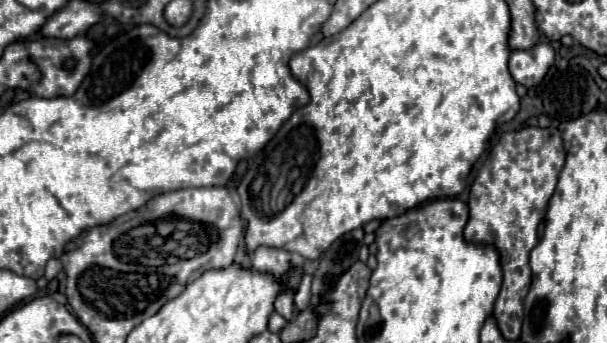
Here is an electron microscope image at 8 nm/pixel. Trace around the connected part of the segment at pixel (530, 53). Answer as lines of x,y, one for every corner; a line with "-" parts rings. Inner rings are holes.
538,42
528,50
512,52
510,74
518,84
532,88
540,82
540,78
544,78
552,62
554,62
554,48
548,42

